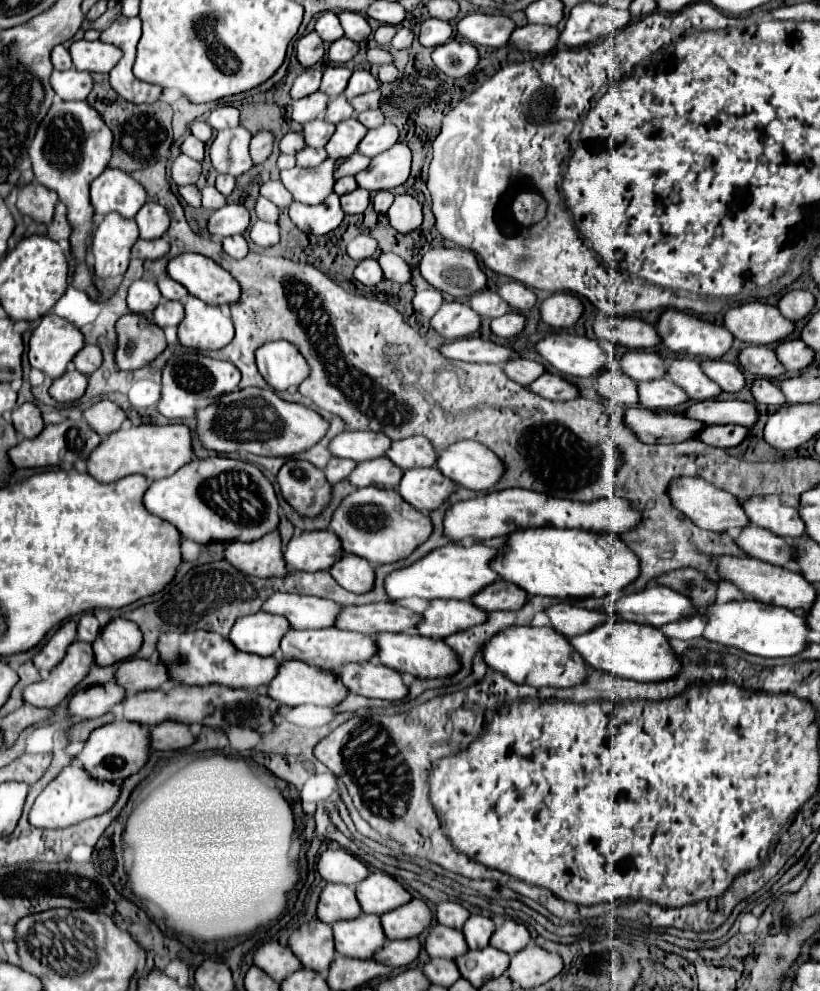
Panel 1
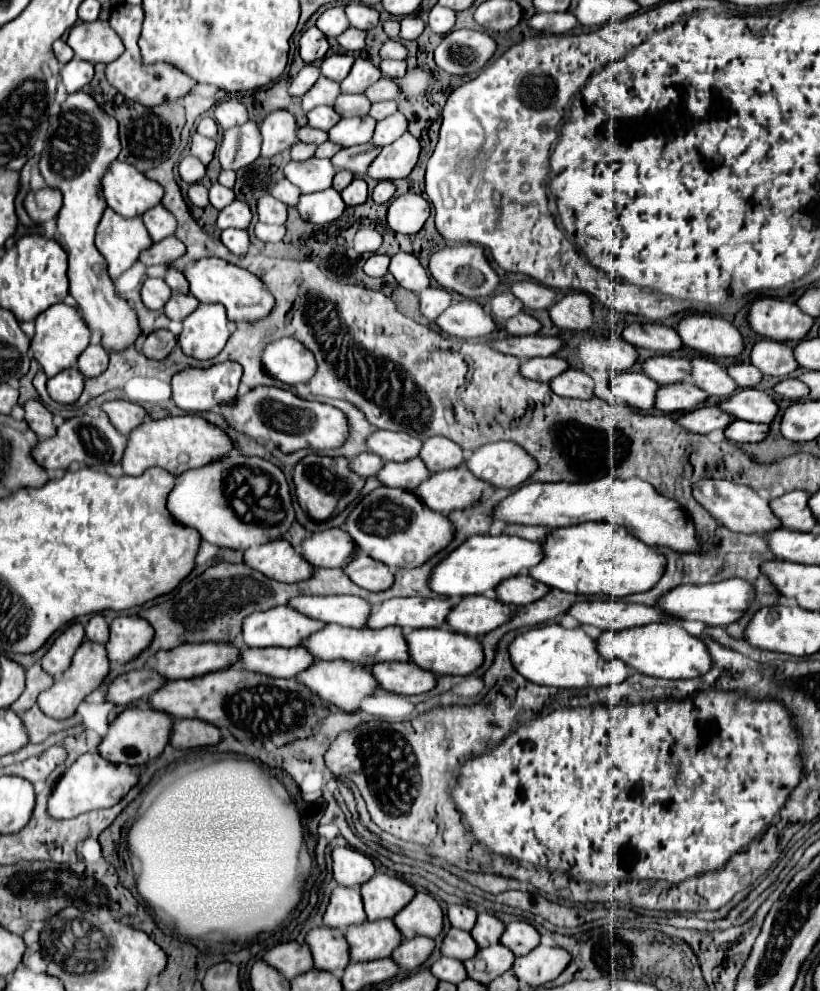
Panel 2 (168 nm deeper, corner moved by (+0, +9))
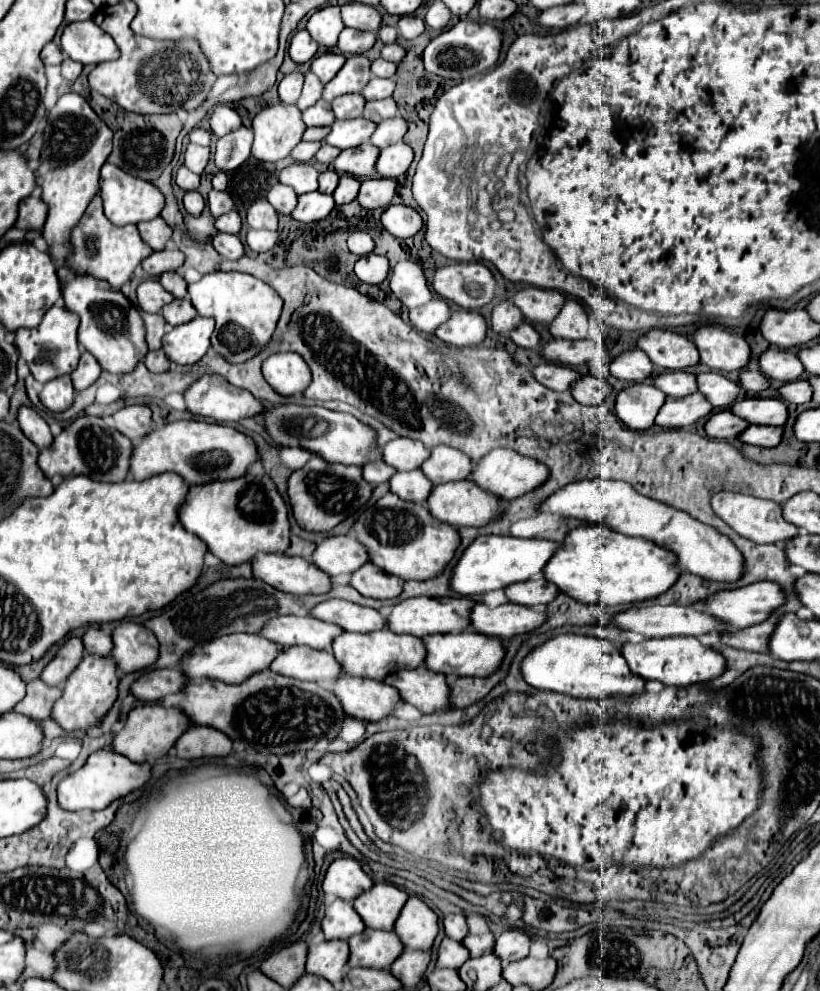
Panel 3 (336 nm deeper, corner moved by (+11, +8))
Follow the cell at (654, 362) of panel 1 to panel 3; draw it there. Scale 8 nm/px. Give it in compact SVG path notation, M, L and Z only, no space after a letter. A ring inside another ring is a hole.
M673 370L673 372L665 372L665 374L657 376L655 386L659 390L663 390L667 396L683 398L697 390L697 378L695 378L695 374L689 374L685 370Z

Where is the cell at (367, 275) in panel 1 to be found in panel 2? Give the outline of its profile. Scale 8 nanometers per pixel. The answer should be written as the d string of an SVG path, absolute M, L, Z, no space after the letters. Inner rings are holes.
M374 253L370 255L370 259L364 263L364 273L368 277L382 277L388 273L388 263L390 263L390 257L388 255L380 255L380 253Z

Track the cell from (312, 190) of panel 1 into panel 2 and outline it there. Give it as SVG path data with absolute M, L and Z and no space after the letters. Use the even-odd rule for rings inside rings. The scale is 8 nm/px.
M310 157L306 161L290 161L284 167L284 175L302 193L316 193L316 191L324 191L332 187L336 169L332 167L330 159Z

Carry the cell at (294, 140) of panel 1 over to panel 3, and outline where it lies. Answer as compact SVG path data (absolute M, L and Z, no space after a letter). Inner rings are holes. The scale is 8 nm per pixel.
M329 126L325 128L307 128L307 132L303 134L303 140L315 140L315 142L323 142L327 132L331 132Z

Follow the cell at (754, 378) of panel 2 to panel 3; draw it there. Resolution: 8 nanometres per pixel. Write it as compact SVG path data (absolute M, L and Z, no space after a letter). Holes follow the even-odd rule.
M743 370L739 376L739 384L745 392L763 392L771 386L771 382L761 374L761 372L751 372L751 370Z

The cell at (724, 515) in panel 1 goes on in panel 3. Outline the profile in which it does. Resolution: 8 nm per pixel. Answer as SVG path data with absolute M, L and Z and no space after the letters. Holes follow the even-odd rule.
M717 492L717 494L713 494L711 502L713 502L711 506L719 518L723 518L735 532L739 532L741 536L745 536L757 544L779 544L779 542L787 542L799 534L799 528L795 524L785 522L781 504L777 504L777 502L759 500L759 498L735 494L735 492Z

